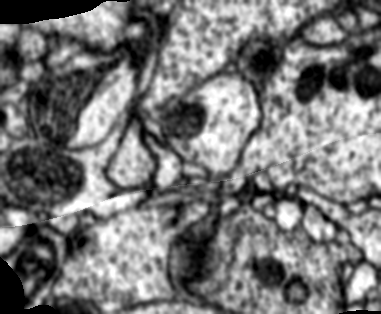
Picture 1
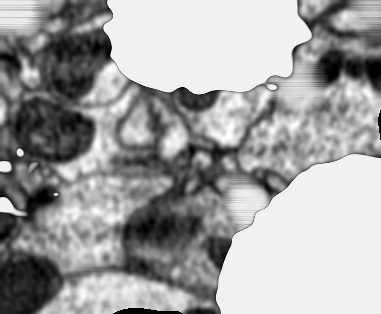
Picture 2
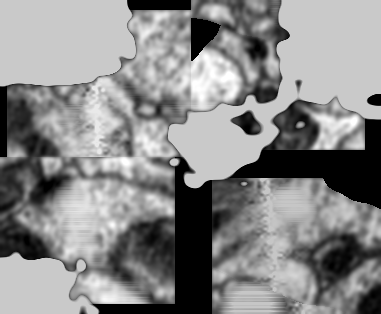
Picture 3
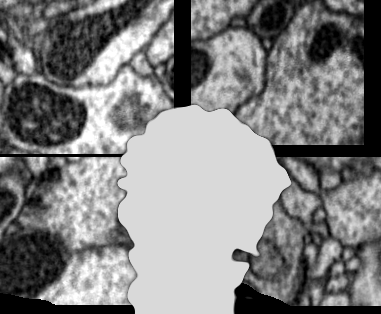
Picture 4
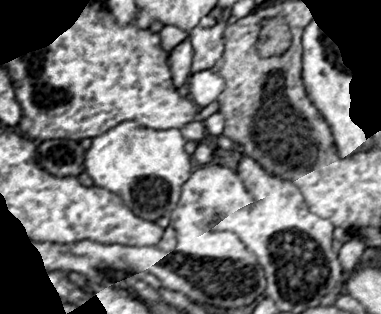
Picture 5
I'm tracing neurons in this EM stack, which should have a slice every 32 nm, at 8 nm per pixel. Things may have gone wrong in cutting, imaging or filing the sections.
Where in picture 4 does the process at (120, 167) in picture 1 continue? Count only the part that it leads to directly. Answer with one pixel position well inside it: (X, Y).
(127, 113)

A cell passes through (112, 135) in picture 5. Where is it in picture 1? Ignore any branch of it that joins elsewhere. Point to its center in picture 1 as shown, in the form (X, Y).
(208, 127)

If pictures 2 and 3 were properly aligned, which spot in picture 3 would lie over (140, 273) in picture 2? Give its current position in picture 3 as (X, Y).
(124, 285)

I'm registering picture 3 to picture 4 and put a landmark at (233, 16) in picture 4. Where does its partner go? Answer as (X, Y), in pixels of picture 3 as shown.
(298, 246)

